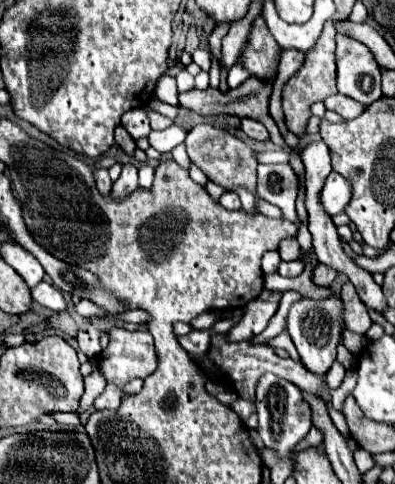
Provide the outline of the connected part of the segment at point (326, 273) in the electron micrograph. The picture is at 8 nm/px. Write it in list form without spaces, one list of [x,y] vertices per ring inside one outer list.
[[[319,263],[319,265],[315,267],[313,275],[315,275],[315,279],[313,279],[313,281],[315,281],[317,285],[329,287],[329,285],[331,285],[331,281],[337,277],[337,271],[335,271],[335,269],[331,269],[331,267],[327,267],[325,263]]]

